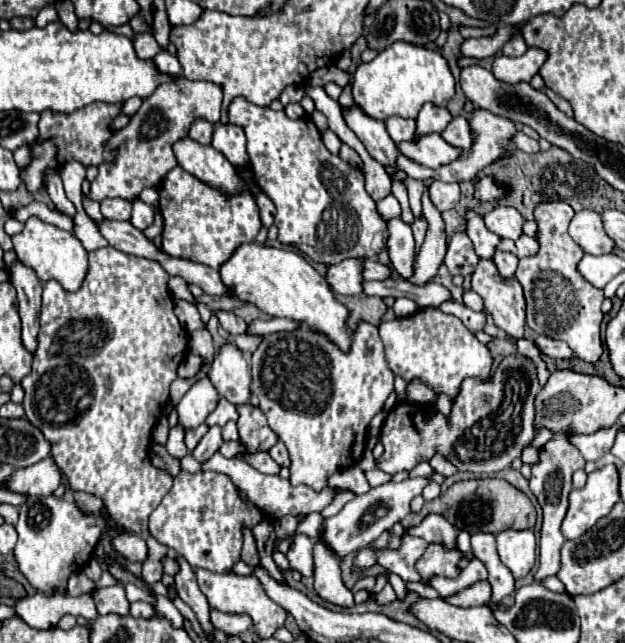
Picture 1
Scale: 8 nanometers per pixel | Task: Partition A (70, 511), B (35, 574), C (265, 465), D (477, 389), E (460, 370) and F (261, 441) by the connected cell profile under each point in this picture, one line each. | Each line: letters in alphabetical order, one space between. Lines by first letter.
A B
C
D
E
F

